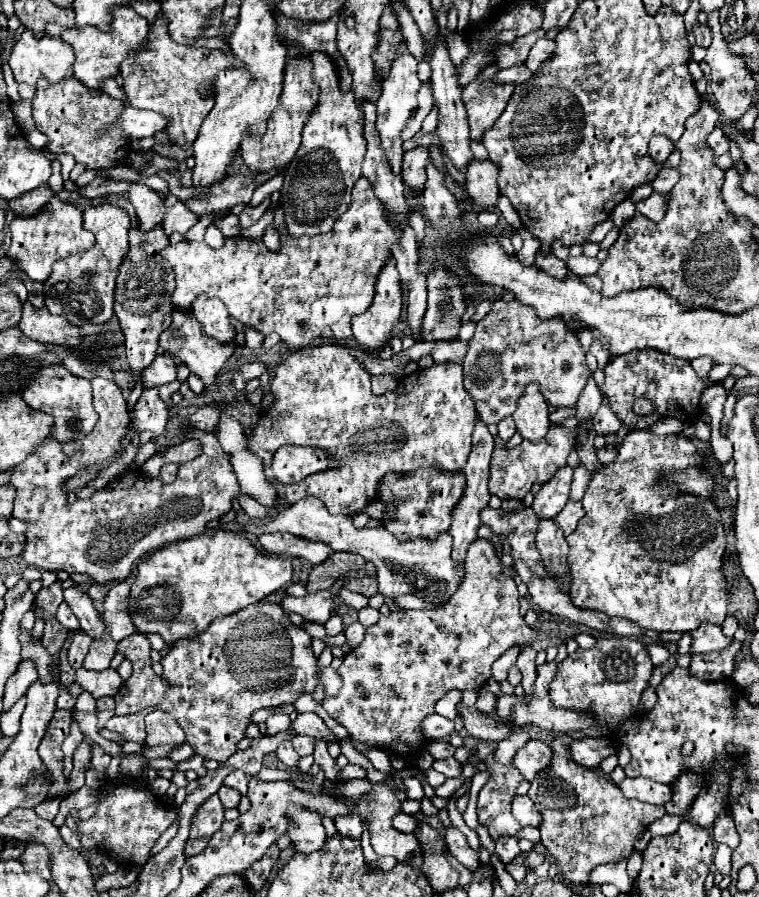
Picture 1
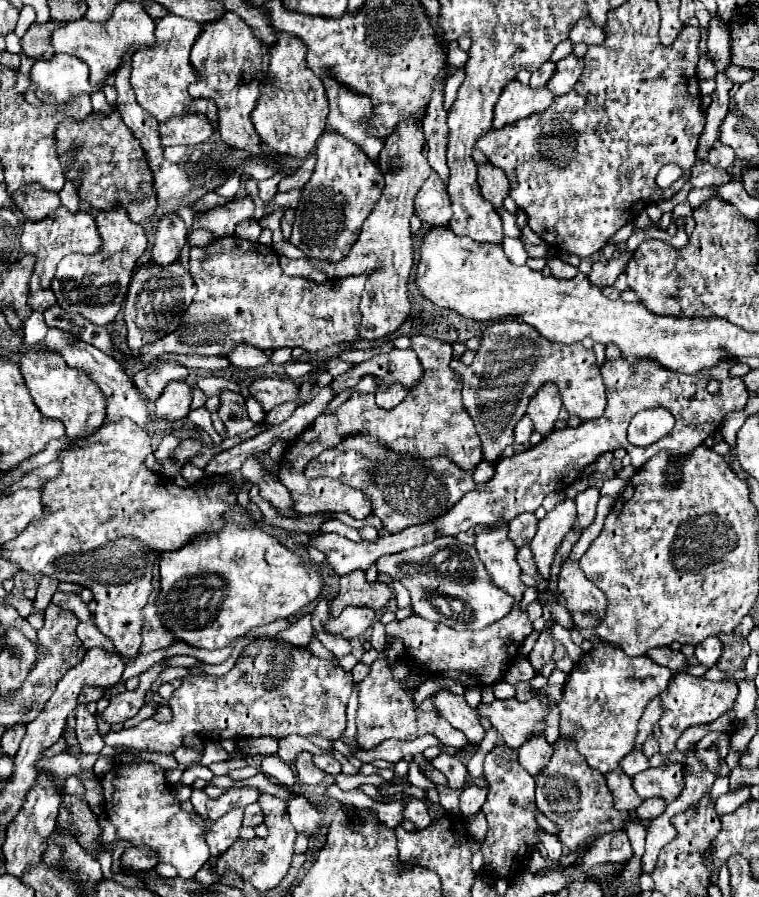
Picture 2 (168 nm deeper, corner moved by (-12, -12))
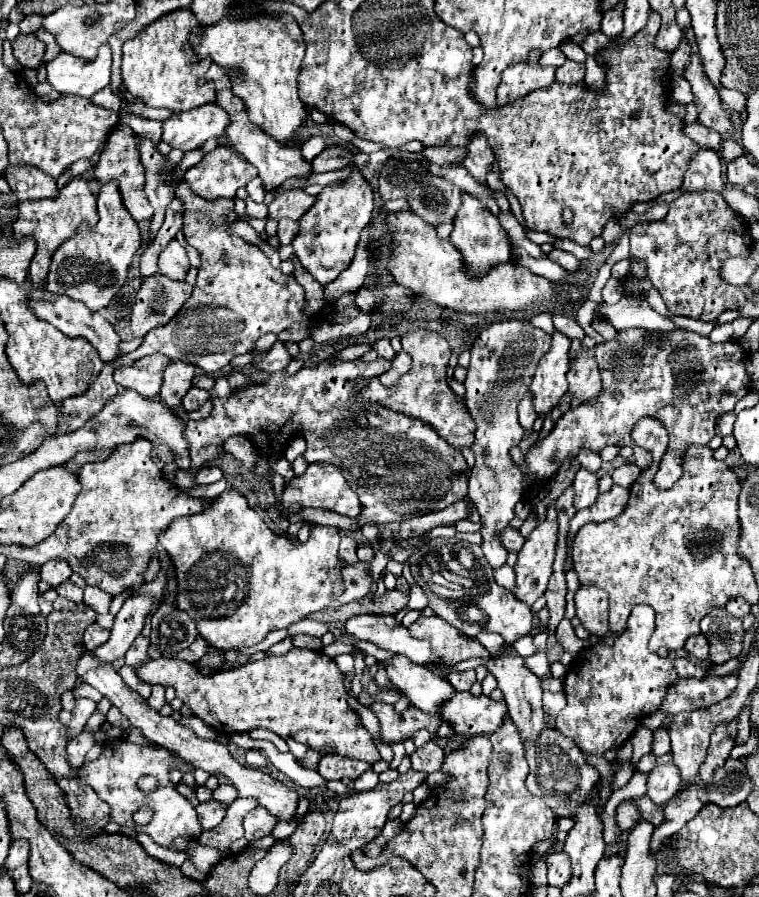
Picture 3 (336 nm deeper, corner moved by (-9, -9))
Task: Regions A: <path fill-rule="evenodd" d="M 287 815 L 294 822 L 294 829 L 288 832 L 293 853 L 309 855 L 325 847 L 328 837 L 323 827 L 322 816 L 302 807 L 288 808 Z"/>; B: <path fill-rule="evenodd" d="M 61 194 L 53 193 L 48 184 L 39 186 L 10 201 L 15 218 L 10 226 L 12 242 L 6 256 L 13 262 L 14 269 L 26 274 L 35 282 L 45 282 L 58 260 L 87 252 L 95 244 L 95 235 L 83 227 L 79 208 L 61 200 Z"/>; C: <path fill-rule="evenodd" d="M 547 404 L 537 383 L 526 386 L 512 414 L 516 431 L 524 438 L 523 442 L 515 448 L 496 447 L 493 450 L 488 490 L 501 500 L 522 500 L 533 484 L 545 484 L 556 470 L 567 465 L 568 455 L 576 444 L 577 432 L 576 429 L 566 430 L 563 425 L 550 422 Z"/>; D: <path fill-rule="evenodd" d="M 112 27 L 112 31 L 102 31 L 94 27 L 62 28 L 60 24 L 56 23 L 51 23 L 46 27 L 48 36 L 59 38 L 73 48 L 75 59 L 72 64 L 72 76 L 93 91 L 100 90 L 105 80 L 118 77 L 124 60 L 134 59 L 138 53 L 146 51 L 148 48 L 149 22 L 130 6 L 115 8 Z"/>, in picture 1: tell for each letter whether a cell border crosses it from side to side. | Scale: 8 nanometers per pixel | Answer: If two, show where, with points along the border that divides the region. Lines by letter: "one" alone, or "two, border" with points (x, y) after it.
A: one
B: two, border (55, 194), (34, 215), (15, 217)
C: two, border (552, 423), (544, 436), (538, 441), (533, 442), (523, 439)
D: one

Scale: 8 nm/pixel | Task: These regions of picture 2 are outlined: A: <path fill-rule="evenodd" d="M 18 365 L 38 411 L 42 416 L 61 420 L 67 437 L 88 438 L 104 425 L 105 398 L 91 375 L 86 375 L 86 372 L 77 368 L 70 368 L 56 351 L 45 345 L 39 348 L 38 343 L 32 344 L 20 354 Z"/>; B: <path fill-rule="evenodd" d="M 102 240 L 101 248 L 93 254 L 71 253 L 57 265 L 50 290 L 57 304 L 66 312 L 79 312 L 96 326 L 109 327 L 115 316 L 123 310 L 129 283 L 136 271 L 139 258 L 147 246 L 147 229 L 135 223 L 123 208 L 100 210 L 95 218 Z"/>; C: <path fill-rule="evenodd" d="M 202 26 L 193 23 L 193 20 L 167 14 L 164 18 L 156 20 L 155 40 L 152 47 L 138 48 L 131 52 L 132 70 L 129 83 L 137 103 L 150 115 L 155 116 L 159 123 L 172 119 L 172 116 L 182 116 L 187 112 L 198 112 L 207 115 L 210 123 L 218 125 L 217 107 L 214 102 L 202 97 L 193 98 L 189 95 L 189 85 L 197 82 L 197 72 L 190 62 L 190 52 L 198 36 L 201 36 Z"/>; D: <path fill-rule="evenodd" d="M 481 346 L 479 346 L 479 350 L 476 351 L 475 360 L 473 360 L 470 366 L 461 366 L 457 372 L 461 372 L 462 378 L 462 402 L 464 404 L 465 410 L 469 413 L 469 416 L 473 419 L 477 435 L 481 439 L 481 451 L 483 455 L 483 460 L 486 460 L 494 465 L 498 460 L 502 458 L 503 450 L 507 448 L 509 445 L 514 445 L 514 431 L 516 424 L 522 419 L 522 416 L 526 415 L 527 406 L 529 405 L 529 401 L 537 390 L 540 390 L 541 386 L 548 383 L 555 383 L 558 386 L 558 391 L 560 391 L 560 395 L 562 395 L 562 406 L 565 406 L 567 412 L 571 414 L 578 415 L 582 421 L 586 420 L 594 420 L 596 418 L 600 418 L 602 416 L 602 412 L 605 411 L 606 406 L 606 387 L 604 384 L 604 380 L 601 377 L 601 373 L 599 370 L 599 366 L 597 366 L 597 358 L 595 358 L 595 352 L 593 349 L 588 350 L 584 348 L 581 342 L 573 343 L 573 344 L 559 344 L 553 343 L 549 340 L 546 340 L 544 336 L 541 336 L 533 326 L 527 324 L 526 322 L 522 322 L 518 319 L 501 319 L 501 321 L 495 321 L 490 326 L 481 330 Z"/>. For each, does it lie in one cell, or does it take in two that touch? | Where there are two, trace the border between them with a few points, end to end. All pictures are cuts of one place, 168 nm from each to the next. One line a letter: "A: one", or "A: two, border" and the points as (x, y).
A: one
B: one
C: one
D: one

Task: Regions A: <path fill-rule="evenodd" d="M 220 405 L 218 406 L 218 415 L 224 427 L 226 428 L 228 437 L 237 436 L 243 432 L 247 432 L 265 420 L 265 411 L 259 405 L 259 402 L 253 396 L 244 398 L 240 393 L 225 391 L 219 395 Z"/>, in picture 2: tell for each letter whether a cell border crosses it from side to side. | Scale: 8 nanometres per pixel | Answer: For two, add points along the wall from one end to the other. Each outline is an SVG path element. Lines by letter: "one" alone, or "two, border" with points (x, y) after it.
A: two, border (245, 398), (246, 414), (257, 424)

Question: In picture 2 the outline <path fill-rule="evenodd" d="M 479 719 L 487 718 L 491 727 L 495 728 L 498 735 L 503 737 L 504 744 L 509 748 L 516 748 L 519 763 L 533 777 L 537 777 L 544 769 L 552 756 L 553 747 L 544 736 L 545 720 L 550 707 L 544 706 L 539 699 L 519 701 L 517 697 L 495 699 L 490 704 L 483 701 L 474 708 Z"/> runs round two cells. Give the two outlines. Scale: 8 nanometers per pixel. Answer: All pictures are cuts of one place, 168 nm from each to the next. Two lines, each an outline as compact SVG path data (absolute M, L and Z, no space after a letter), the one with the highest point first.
M517 697L495 699L490 704L483 701L474 708L479 719L487 718L491 727L503 737L509 748L518 749L533 732L545 729L545 720L550 707L539 699L519 701Z
M544 731L533 732L517 749L519 763L533 777L538 776L552 756L552 744L549 744L544 733Z

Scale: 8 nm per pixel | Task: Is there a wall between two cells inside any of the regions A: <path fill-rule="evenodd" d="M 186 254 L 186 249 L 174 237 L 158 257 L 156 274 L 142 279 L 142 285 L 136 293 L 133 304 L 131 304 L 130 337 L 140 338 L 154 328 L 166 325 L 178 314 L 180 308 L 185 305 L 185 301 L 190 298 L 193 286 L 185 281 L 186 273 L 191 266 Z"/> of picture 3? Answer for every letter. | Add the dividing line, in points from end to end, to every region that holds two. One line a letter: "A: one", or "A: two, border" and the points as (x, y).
A: two, border (157, 272), (171, 278), (184, 280)

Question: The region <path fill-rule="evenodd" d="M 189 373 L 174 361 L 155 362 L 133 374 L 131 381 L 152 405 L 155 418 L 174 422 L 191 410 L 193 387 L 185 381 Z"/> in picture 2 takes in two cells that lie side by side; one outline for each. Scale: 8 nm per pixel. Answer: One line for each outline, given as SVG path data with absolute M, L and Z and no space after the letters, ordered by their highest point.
M174 361L155 362L133 374L131 381L153 405L170 383L187 380L189 373L190 370Z
M186 381L170 383L152 405L155 418L169 422L186 418L191 410L192 390Z

